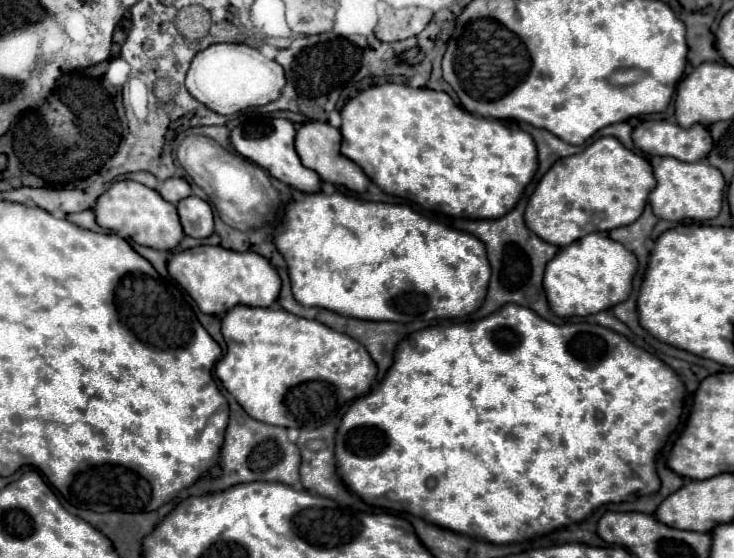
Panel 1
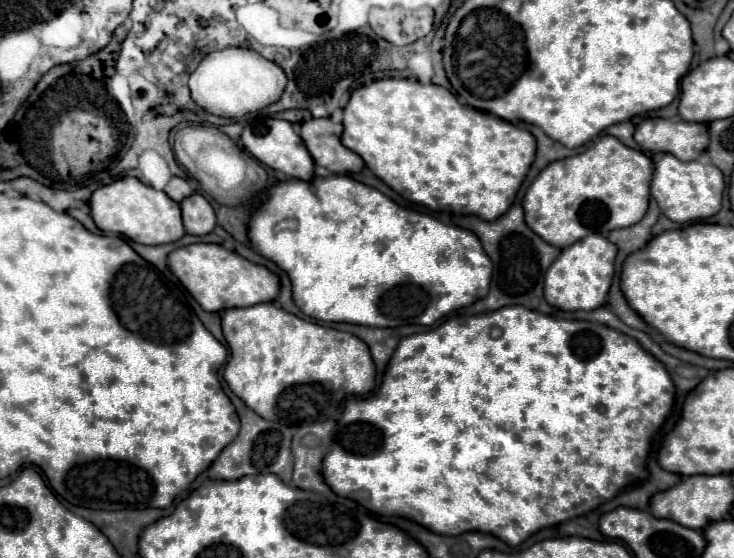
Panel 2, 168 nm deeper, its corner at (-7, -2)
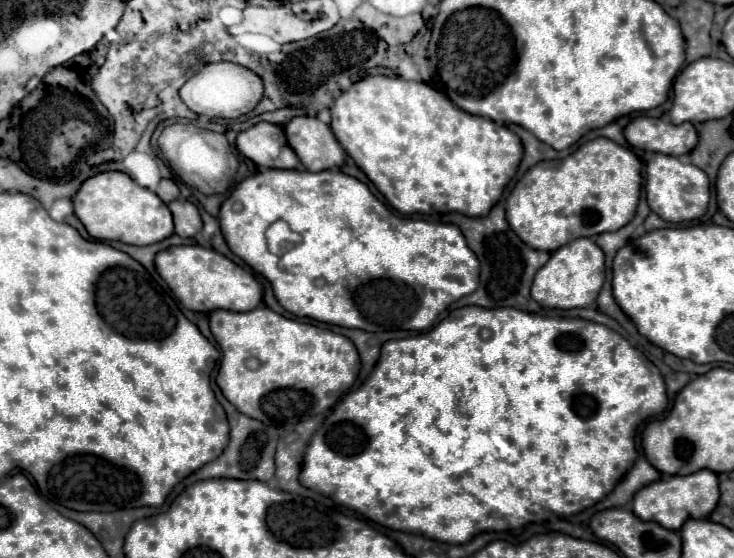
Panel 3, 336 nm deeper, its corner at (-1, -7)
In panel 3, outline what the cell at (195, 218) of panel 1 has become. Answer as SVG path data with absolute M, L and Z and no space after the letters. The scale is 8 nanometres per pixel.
M174 200L168 204L172 216L174 216L174 226L176 226L176 234L182 238L192 238L202 230L202 218L198 208L188 202L188 200Z

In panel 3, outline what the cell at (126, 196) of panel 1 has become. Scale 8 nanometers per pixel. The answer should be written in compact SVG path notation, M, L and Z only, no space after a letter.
M104 172L88 178L72 198L74 212L96 240L118 240L134 246L156 244L174 234L172 212L150 190L138 186L124 172Z

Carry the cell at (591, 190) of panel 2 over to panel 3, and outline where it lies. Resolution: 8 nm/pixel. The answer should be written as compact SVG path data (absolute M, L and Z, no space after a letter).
M596 138L566 160L532 166L506 200L508 224L524 244L546 252L554 252L582 236L596 238L598 234L620 230L636 214L642 186L640 168L642 164L632 150L608 138Z

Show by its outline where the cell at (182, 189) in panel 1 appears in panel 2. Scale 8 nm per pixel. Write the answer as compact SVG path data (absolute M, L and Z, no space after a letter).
M172 177L170 183L164 187L164 193L166 193L172 201L180 203L184 197L192 195L192 189L190 189L190 185L186 183L186 179L182 179L182 177Z

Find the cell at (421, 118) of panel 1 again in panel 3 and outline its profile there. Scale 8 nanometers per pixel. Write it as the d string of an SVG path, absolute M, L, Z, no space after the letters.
M370 76L354 82L334 100L330 126L342 148L400 214L460 212L464 216L486 216L514 178L524 154L520 138L509 127L468 114L432 86L408 82L400 76Z

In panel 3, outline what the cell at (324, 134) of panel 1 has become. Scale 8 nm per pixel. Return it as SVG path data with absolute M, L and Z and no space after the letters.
M294 118L284 126L288 144L298 154L308 172L336 170L344 164L344 150L328 124L318 118Z

